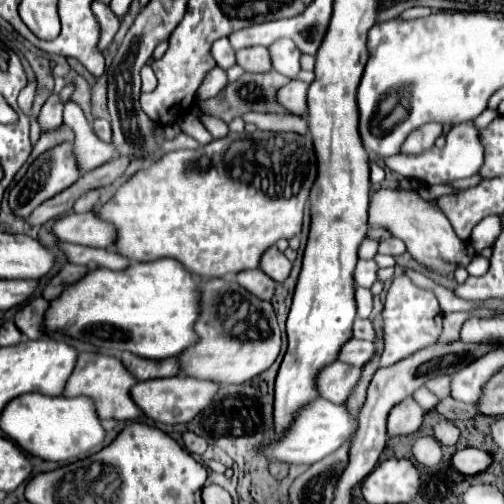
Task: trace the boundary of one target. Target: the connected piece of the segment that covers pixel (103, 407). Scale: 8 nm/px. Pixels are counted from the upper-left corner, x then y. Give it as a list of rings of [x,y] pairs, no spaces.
[[[80,352],[80,362],[76,364],[76,370],[72,372],[72,378],[68,380],[68,390],[64,392],[66,396],[92,396],[96,398],[96,410],[102,420],[114,418],[114,420],[136,420],[144,412],[132,402],[130,388],[138,380],[126,370],[126,366],[108,354],[100,352]]]

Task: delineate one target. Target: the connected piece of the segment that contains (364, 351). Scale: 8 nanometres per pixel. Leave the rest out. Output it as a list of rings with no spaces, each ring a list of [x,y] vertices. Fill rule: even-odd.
[[[352,338],[350,342],[344,344],[344,350],[340,354],[340,360],[352,366],[366,366],[368,362],[372,362],[376,356],[376,344],[374,342],[366,342],[366,340],[356,340]]]

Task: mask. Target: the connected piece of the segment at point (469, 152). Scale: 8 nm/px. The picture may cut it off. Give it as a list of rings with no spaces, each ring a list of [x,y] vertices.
[[[462,122],[458,126],[452,126],[450,132],[446,134],[446,144],[444,148],[428,148],[422,154],[394,154],[392,158],[384,160],[388,168],[398,172],[400,176],[408,180],[416,180],[426,186],[434,184],[450,184],[454,180],[470,178],[480,172],[484,164],[484,144],[480,136],[480,128],[474,122]]]

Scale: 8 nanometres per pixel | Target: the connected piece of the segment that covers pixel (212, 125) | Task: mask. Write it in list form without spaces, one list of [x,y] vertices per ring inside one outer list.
[[[202,118],[204,120],[204,126],[208,128],[208,132],[214,136],[214,138],[224,138],[228,134],[228,126],[222,122],[222,120],[214,120],[214,118]]]

